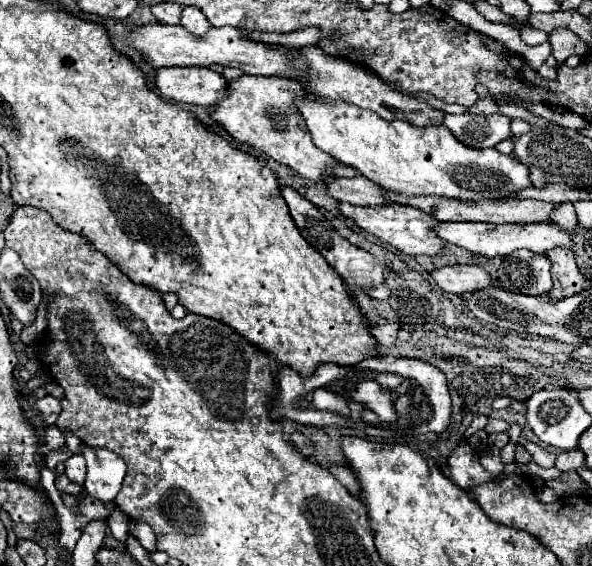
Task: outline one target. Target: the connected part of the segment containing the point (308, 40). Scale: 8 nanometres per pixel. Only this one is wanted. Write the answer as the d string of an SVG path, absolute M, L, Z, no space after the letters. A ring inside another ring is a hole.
M305 28L305 30L297 30L297 32L289 32L289 34L269 34L269 32L259 32L253 30L249 32L249 38L255 40L263 40L269 44L283 44L283 46L311 46L311 44L319 44L319 40L323 38L319 28Z

